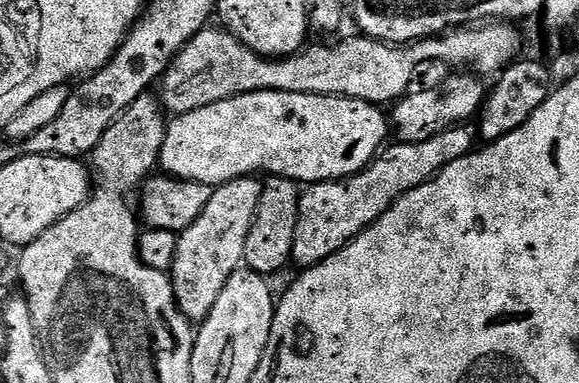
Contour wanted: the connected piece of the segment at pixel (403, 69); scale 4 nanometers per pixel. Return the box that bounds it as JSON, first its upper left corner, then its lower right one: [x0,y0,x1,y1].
[160,29,428,115]

